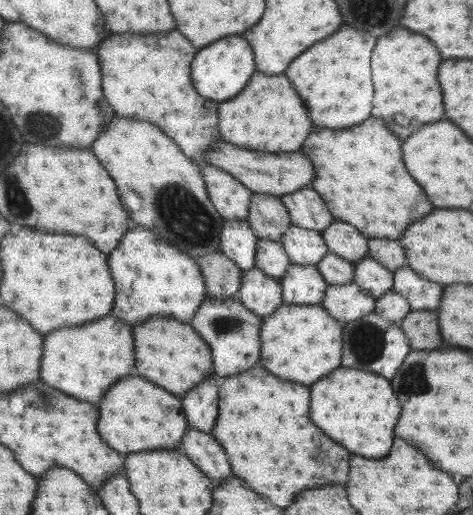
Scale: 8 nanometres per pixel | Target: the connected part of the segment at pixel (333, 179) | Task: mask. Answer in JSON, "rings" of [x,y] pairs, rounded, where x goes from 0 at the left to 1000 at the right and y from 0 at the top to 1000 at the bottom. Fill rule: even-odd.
{"rings":[[[786,227],[786,235],[761,239],[744,250],[702,254],[702,250],[668,247],[668,258],[651,266],[651,282],[643,282],[643,289],[634,293],[651,297],[651,305],[668,313],[668,344],[655,363],[681,379],[708,427],[746,437],[776,462],[844,466],[852,456],[850,449],[863,437],[871,437],[879,425],[905,417],[918,406],[905,383],[896,379],[896,371],[888,367],[888,359],[854,328],[846,285],[850,285],[846,270],[803,231]]]}

